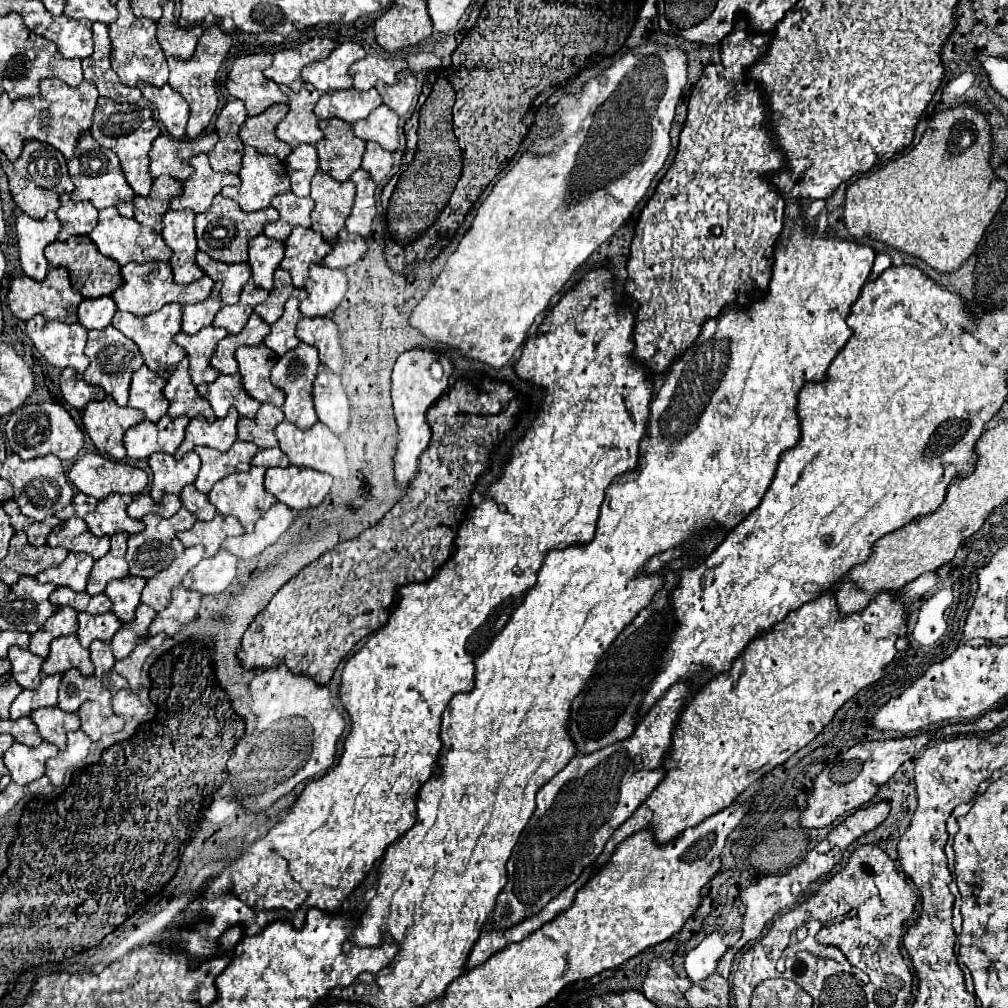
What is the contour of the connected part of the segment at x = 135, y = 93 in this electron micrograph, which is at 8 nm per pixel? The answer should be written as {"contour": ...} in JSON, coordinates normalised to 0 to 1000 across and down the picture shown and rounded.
{"contour":[[[92,24],[92,42],[94,52],[82,60],[84,79],[92,79],[98,87],[98,93],[116,101],[136,101],[140,97],[138,87],[128,87],[120,83],[116,71],[110,67],[110,38],[106,24]]]}

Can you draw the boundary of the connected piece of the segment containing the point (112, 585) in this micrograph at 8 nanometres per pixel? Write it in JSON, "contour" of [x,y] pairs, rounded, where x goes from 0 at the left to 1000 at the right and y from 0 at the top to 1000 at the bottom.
{"contour":[[[124,571],[120,575],[112,575],[106,579],[104,589],[112,597],[110,607],[118,611],[120,617],[130,617],[134,611],[134,603],[140,597],[140,585],[144,583],[144,575],[136,571]]]}

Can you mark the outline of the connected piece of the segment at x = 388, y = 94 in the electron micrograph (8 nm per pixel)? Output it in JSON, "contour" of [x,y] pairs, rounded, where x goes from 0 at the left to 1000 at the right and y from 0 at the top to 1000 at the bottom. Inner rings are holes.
{"contour":[[[408,73],[408,75],[404,75],[402,79],[396,79],[394,83],[390,83],[390,85],[386,85],[386,83],[382,83],[382,81],[374,81],[372,83],[372,87],[374,87],[374,91],[378,93],[378,97],[380,97],[380,103],[382,105],[386,105],[386,107],[390,107],[390,111],[394,111],[396,115],[400,115],[400,113],[404,113],[404,109],[408,107],[408,101],[410,101],[410,97],[412,97],[412,75]]]}

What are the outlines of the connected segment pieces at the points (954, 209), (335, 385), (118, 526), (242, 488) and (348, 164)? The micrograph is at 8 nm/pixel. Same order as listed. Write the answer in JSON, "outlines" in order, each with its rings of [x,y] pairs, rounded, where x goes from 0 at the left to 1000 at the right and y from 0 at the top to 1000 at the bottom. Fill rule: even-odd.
{"outlines":[[[[955,101],[930,111],[914,141],[904,151],[870,167],[866,173],[854,175],[840,187],[836,218],[842,232],[848,236],[862,234],[894,250],[906,252],[932,270],[949,268],[959,254],[967,250],[977,226],[983,222],[999,192],[999,181],[993,179],[981,163],[983,149],[983,123],[979,121],[977,111],[969,109],[967,103]]],[[[322,361],[316,363],[313,381],[311,381],[311,397],[316,417],[326,423],[328,429],[338,431],[346,425],[348,419],[348,401],[338,383],[338,375],[328,369]]],[[[112,490],[104,496],[100,496],[94,504],[94,508],[84,512],[86,524],[94,530],[94,532],[112,532],[114,528],[128,528],[128,530],[136,530],[142,526],[142,518],[140,516],[132,516],[126,510],[126,502],[120,496],[120,490]]],[[[249,464],[247,468],[233,468],[223,472],[207,488],[207,496],[217,510],[233,512],[243,528],[251,528],[253,518],[275,498],[261,480],[263,464]]],[[[324,117],[316,121],[322,137],[314,141],[318,169],[340,181],[358,165],[362,139],[350,133],[348,123],[338,117]]]]}

